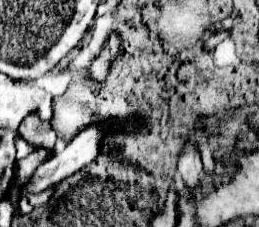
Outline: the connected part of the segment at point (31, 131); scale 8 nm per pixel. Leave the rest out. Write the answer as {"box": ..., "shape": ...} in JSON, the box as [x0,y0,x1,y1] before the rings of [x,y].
{"box":[20,113,56,149],"shape":[[[30,113],[28,117],[24,117],[22,125],[20,125],[20,133],[26,137],[28,141],[46,147],[46,149],[54,149],[56,143],[56,133],[52,129],[52,125],[48,121],[42,121],[38,117],[38,113]]]}

